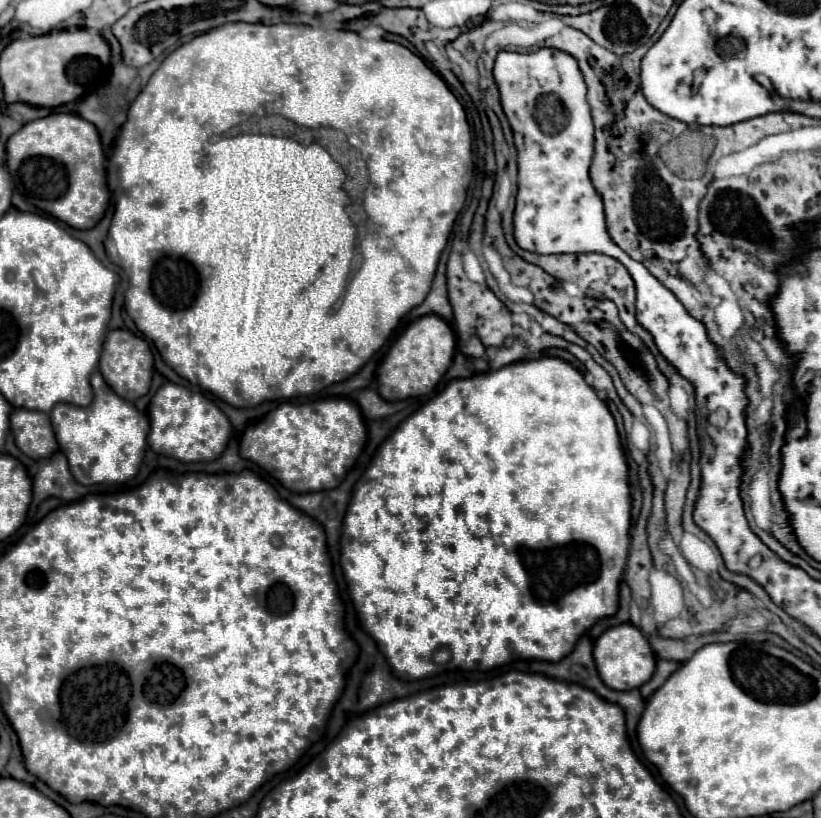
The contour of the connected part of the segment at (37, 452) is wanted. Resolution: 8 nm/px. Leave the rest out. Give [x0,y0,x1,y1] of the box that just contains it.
[11,410,57,460]

